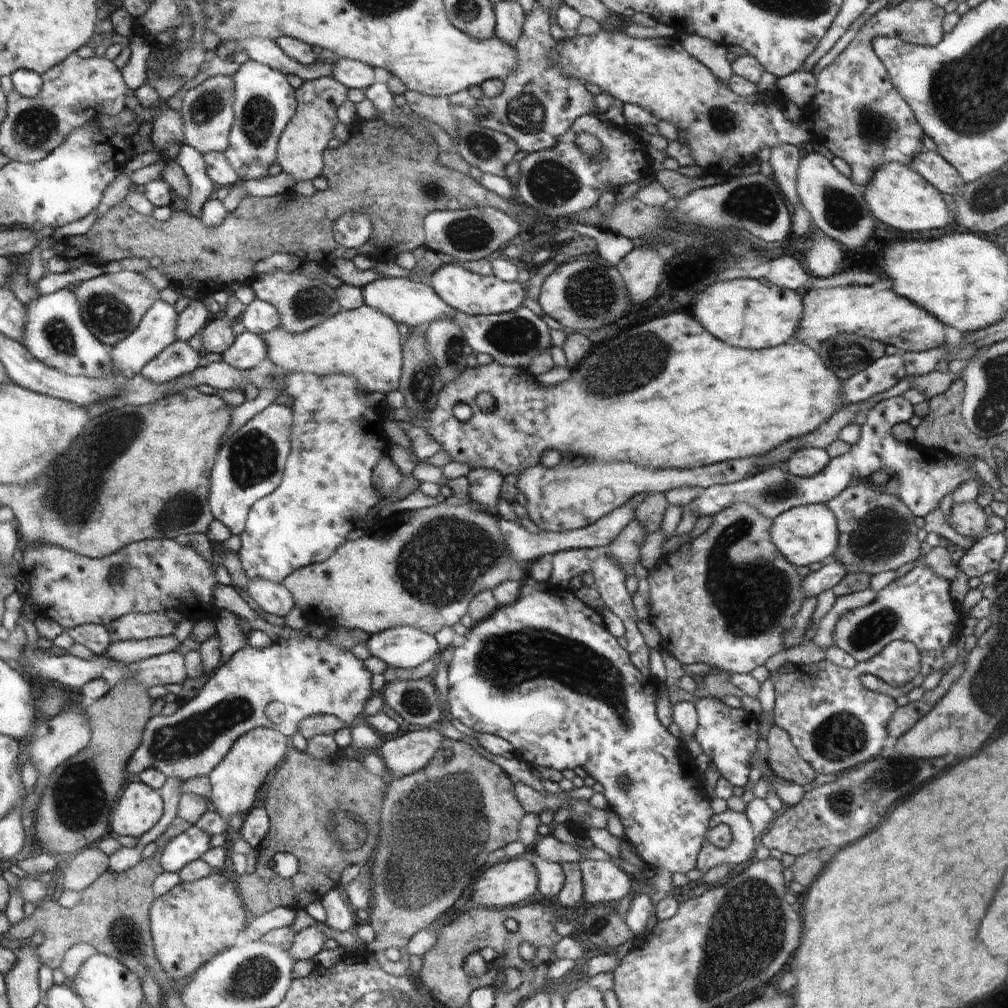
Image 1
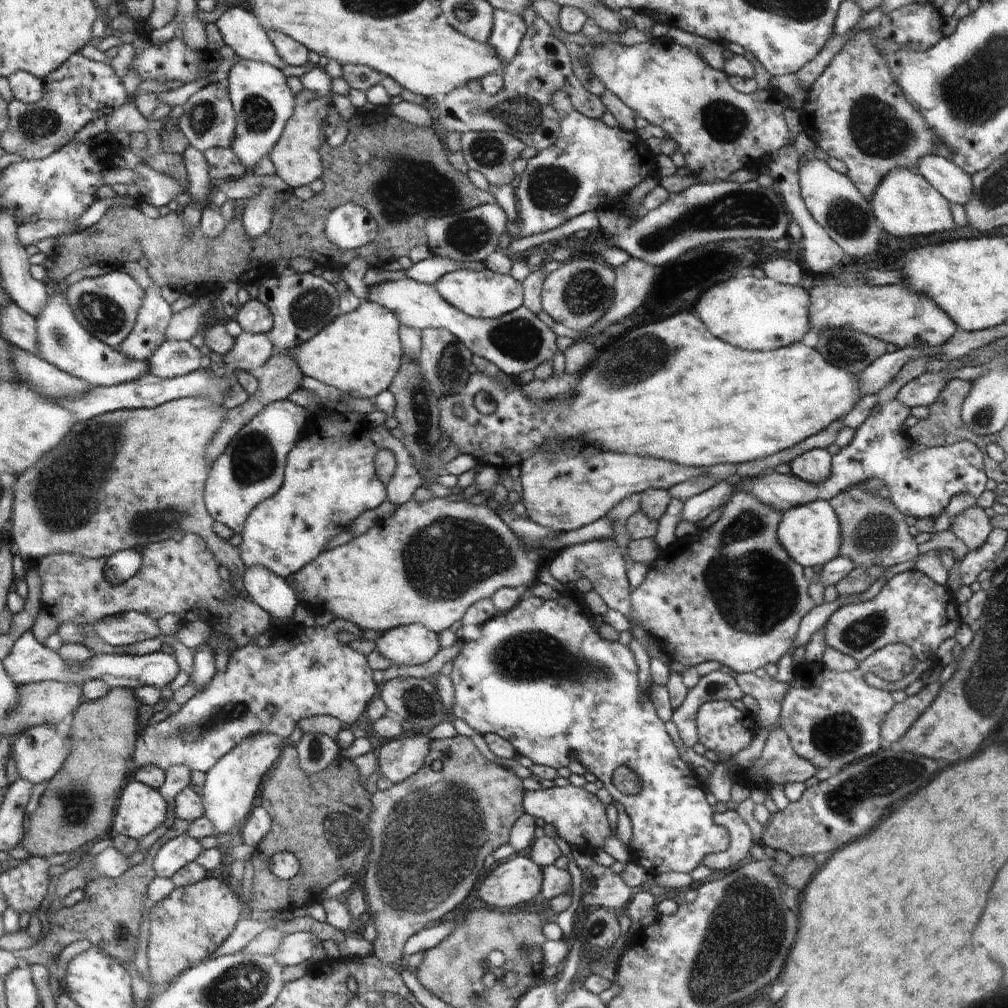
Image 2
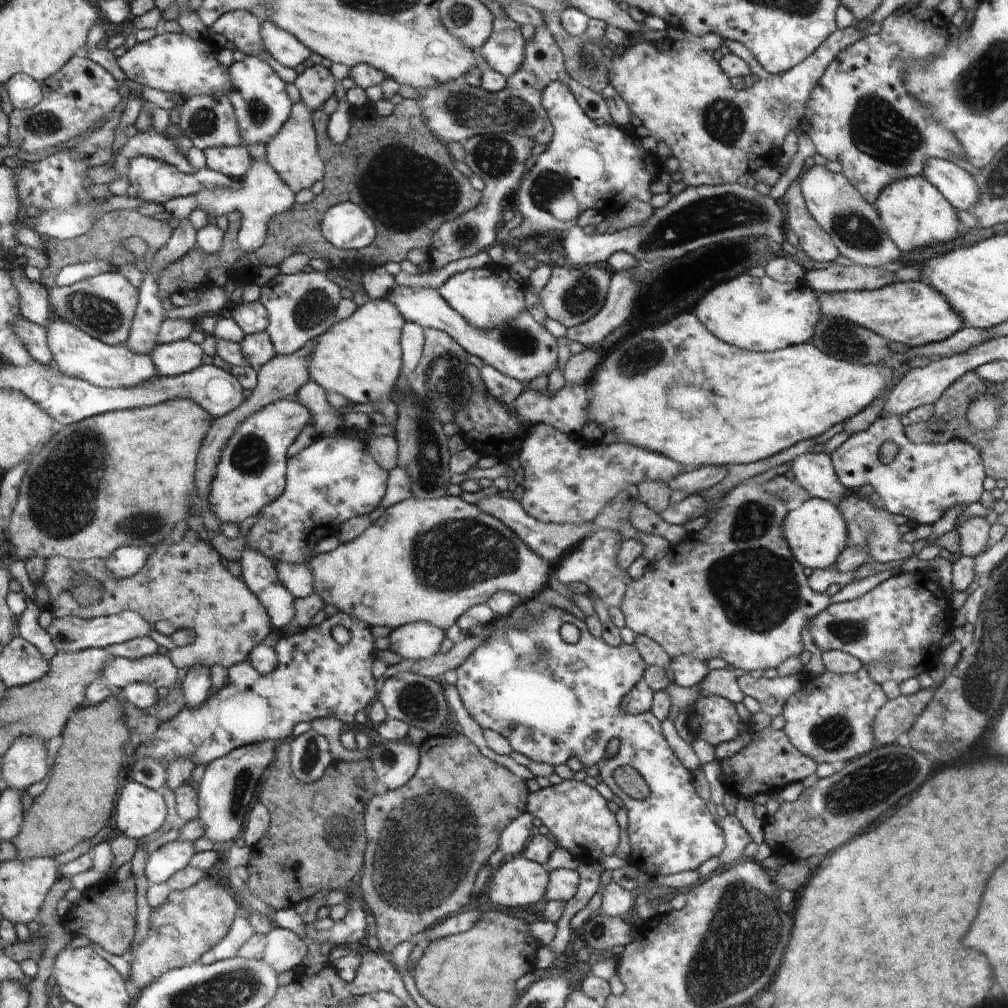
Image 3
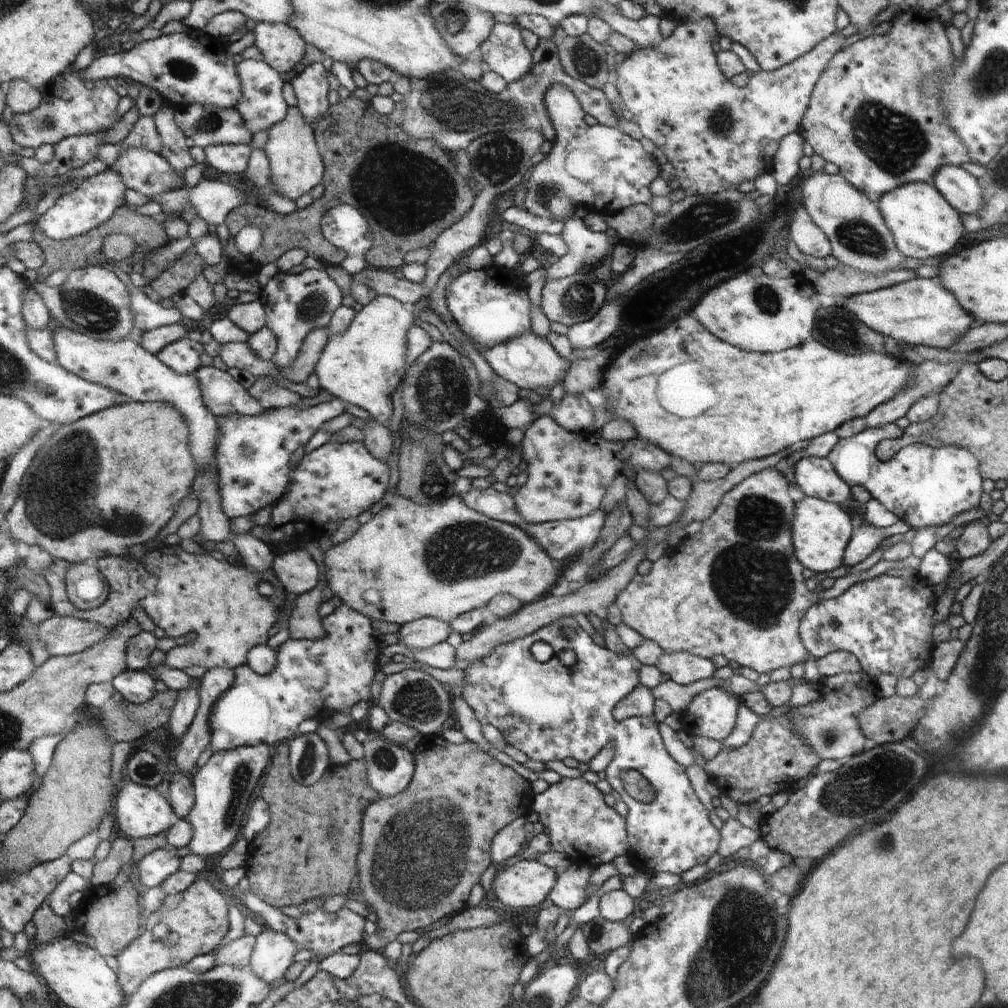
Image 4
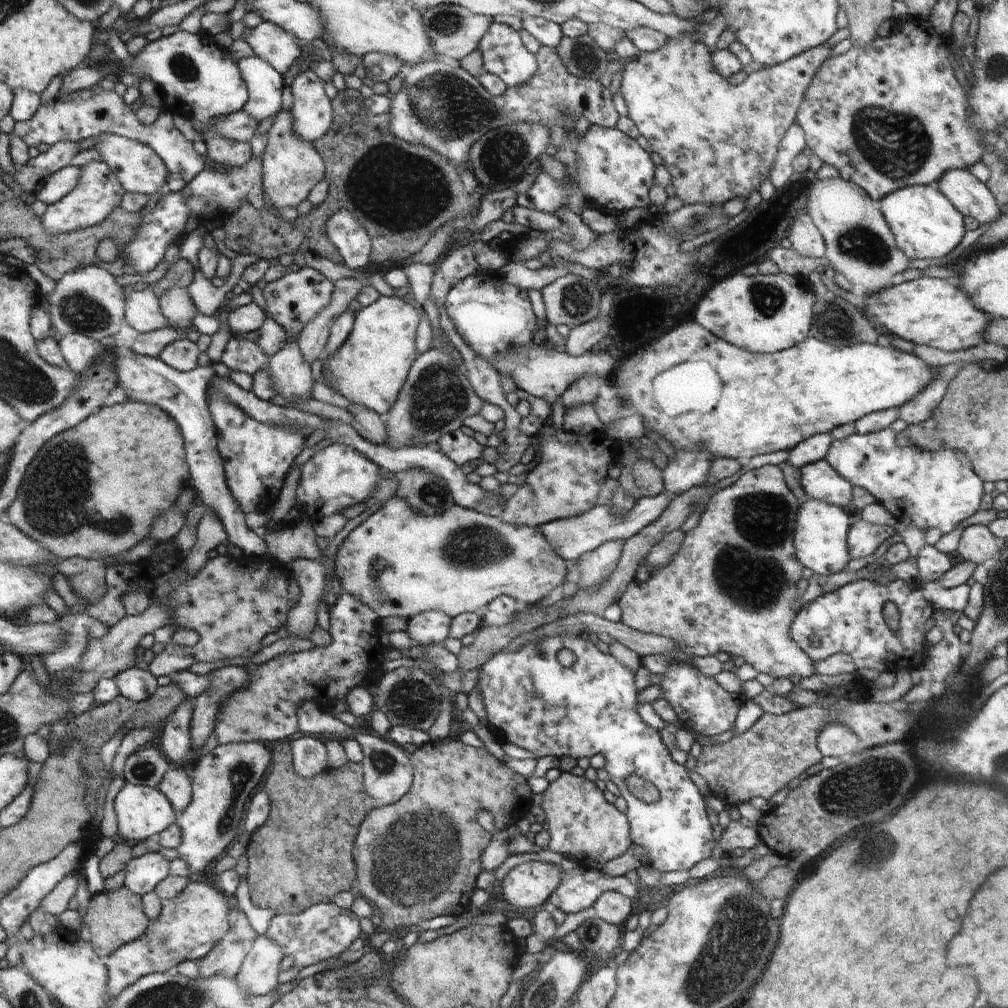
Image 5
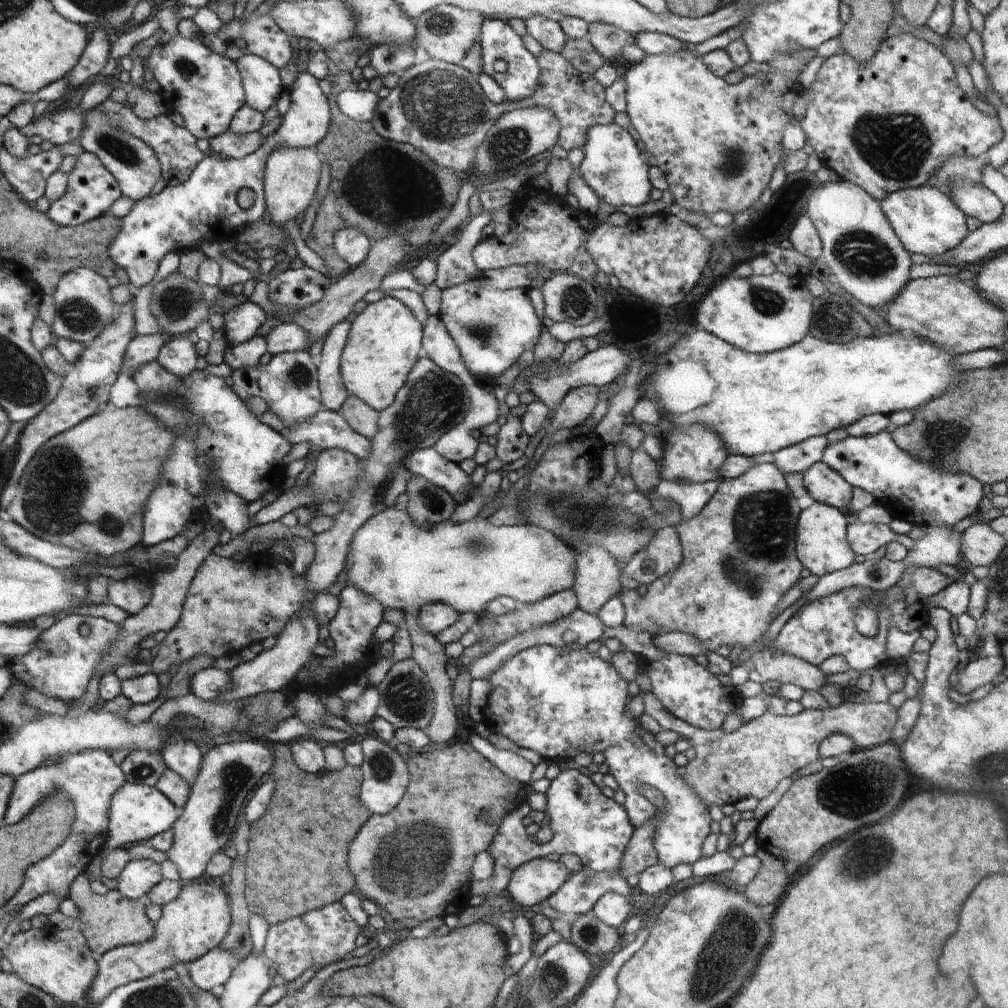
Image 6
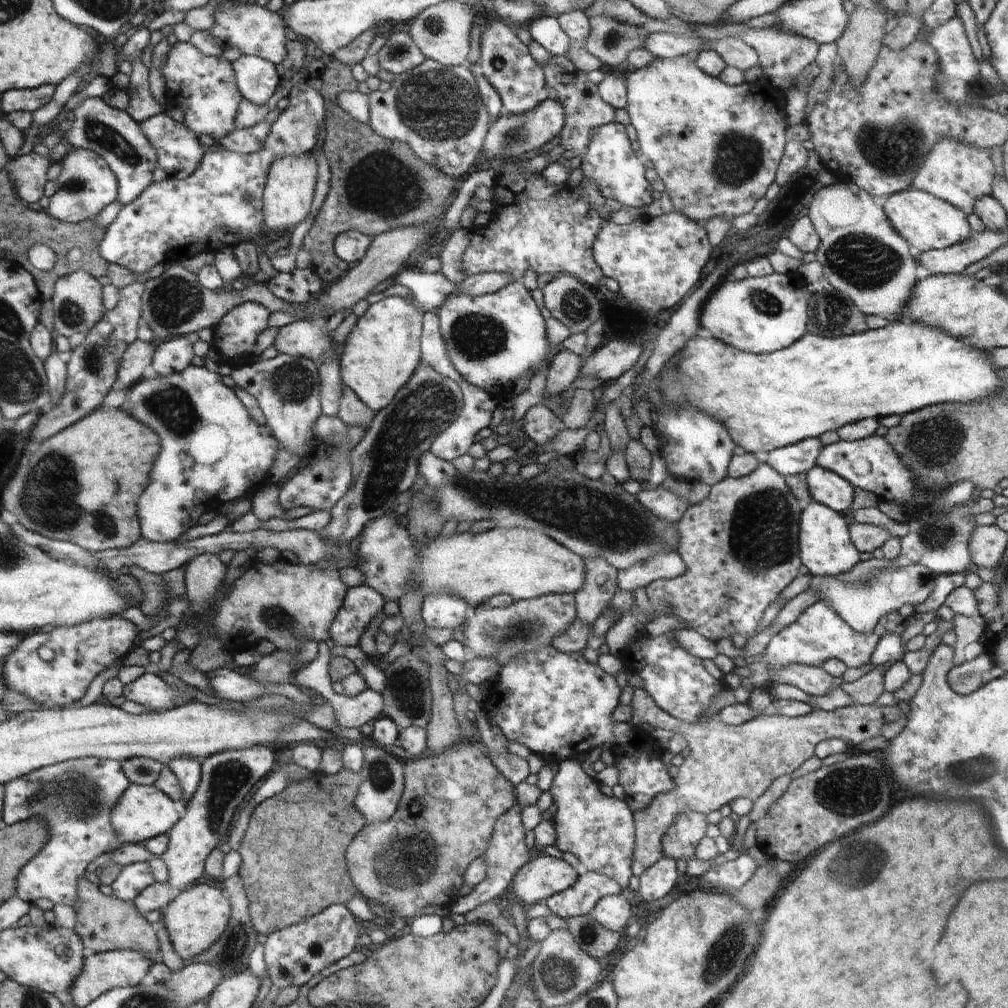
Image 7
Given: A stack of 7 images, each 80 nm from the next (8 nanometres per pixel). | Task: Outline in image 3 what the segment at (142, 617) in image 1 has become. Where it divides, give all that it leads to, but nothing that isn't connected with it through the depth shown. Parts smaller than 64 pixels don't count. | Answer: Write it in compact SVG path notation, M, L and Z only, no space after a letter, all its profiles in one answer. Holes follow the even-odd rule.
M124 611L120 615L86 620L74 616L54 618L51 626L47 629L47 633L52 637L57 652L82 650L90 647L97 647L100 650L105 646L112 646L114 643L149 636L151 627L154 626L149 621L144 620L137 612Z

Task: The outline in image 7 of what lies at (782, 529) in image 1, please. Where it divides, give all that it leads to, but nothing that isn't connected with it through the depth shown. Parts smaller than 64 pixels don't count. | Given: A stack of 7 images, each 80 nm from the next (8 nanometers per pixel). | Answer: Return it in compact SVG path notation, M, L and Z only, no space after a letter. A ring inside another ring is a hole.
M814 500L806 503L804 512L800 515L800 556L803 563L814 577L837 577L843 572L849 571L860 561L860 554L851 540L850 526L846 525L843 513L836 512L828 505L820 504Z

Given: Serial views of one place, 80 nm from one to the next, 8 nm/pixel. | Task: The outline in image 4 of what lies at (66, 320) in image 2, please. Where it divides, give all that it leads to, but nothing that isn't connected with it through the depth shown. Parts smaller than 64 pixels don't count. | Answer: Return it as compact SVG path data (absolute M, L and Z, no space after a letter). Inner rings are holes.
M52 325L53 340L55 342L55 352L58 356L56 362L60 363L68 372L74 373L84 380L102 385L106 388L122 394L130 401L143 403L146 401L164 401L175 406L182 414L191 429L191 455L194 456L196 464L201 471L205 464L214 456L216 452L216 436L218 424L214 415L204 406L198 381L190 375L177 375L168 366L162 364L160 359L142 348L137 341L128 338L117 341L99 341L95 338L74 332L64 327Z

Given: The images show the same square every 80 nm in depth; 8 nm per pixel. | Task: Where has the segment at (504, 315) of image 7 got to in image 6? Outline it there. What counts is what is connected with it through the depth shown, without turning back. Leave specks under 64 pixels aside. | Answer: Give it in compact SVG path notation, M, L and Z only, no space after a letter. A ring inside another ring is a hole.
M470 279L445 288L441 297L440 320L454 339L466 368L478 382L479 378L488 378L492 382L520 358L524 348L538 342L540 320L534 314L526 289L498 290Z

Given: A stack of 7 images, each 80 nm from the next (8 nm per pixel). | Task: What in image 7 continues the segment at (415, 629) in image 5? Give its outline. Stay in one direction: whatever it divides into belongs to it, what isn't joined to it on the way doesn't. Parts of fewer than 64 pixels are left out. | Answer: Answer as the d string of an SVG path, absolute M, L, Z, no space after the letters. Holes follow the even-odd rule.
M436 593L423 598L421 615L426 627L456 629L467 620L467 609L467 604L458 597Z

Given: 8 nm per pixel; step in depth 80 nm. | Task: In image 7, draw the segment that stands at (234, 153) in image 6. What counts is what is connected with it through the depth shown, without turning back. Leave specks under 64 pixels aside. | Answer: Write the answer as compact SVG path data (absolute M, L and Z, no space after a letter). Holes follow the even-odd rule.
M264 120L247 129L235 128L219 139L218 143L233 153L252 154L263 147L270 132L271 125Z

